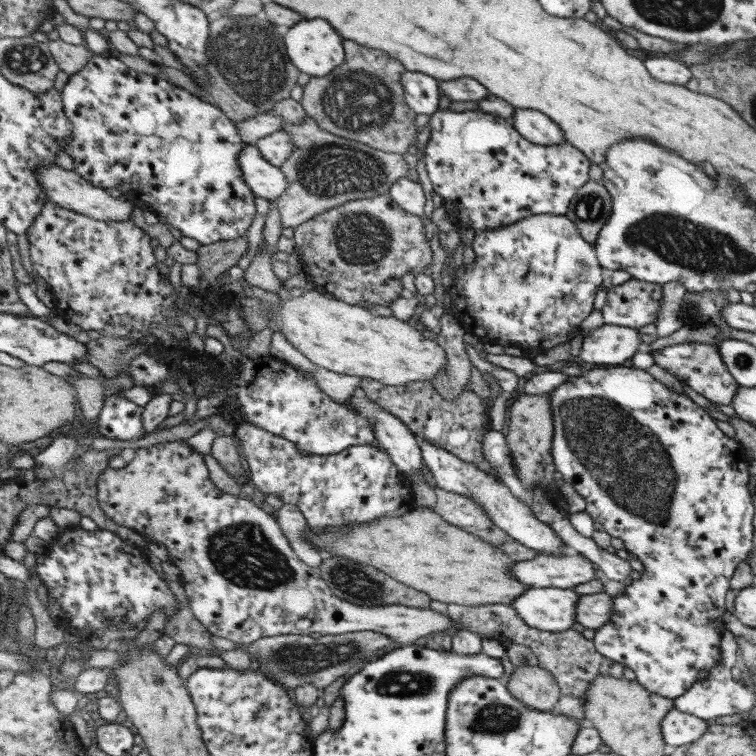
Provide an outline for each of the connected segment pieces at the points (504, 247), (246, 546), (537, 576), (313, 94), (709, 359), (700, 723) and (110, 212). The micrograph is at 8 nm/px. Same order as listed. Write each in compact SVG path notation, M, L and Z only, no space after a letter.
M532 215L506 226L477 231L471 247L476 258L474 262L467 265L463 264L458 268L450 290L452 314L466 333L478 336L482 343L489 342L500 344L503 347L515 346L520 347L522 350L530 350L530 356L533 356L533 354L538 355L538 353L544 356L554 346L569 343L572 338L578 336L581 332L582 321L594 310L593 304L596 292L604 284L602 278L603 268L596 254L595 243L586 242L579 233L578 228L566 215Z
M186 441L158 443L152 447L138 448L135 450L134 458L124 468L113 469L106 467L99 474L97 480L97 500L100 509L105 512L108 518L114 520L115 523L134 529L138 534L148 538L150 541L166 546L169 561L177 565L178 570L181 572L180 580L182 584L185 584L185 594L190 602L189 605L193 610L193 615L208 629L211 636L215 635L216 637L230 640L236 644L250 644L260 638L279 636L282 634L310 635L312 632L319 632L320 635L330 635L371 630L372 632L384 634L390 637L390 639L394 639L396 643L402 644L402 647L405 647L412 645L420 637L443 632L451 626L456 626L459 630L464 629L457 620L451 620L448 615L442 615L442 613L432 611L429 608L414 608L399 604L365 607L352 604L350 601L342 600L334 596L334 593L329 589L329 585L322 580L322 577L312 571L311 566L308 566L297 557L297 554L290 546L289 540L282 532L276 518L266 513L266 510L258 508L249 498L238 498L238 496L231 496L230 494L221 492L210 479L208 468L204 463L204 459L202 459L202 454L194 451Z
M581 553L536 555L531 560L518 561L511 566L513 577L527 588L572 589L594 579L596 564Z
M343 40L345 61L326 76L312 76L303 86L301 104L320 128L366 143L378 151L403 155L417 140L416 113L406 104L401 76L404 65L377 48Z
M688 341L666 345L662 349L650 352L650 355L657 366L665 369L678 380L682 380L684 384L712 403L732 406L732 402L738 396L740 386L734 381L725 362L722 361L717 345Z
M674 708L662 719L661 731L670 750L696 742L707 732L709 725L710 723L693 714L686 714Z
M46 165L37 170L37 181L41 184L47 200L62 208L76 211L91 219L105 221L130 222L130 216L135 205L125 196L112 197L106 189L94 186L84 180L74 169L66 170L58 165Z

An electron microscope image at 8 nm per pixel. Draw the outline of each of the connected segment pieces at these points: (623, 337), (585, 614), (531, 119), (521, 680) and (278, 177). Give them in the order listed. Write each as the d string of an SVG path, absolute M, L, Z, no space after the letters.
M604 323L584 336L578 358L585 363L615 367L630 361L643 347L637 329Z
M601 593L580 595L577 600L576 622L585 628L600 628L612 614L612 597Z
M515 107L510 123L526 140L534 144L552 146L568 143L559 126L538 110Z
M516 666L505 685L516 700L536 710L555 710L561 696L554 675L538 666Z
M245 143L238 164L244 182L255 196L276 201L282 193L285 193L287 180L284 173L280 167L270 164L260 155L256 144L252 146L250 143Z

